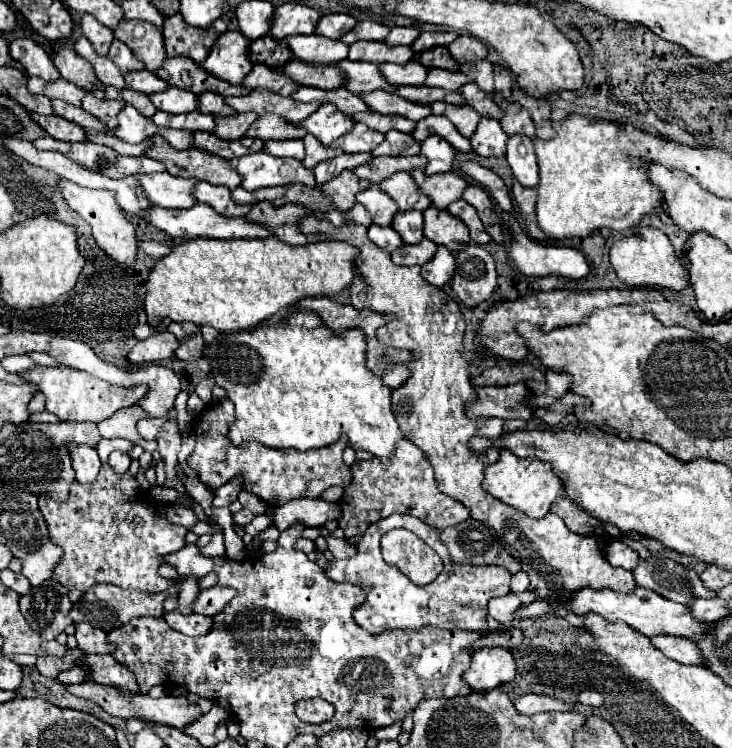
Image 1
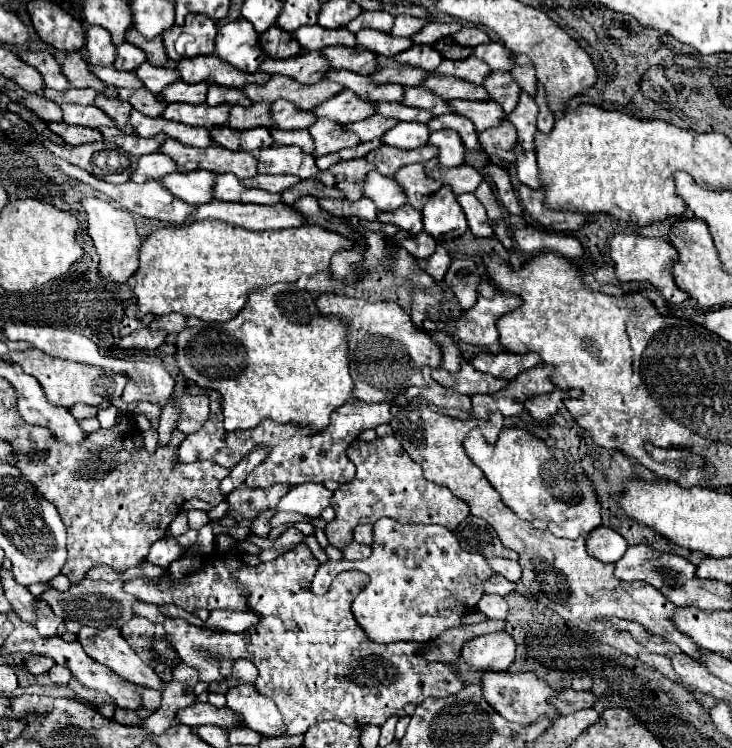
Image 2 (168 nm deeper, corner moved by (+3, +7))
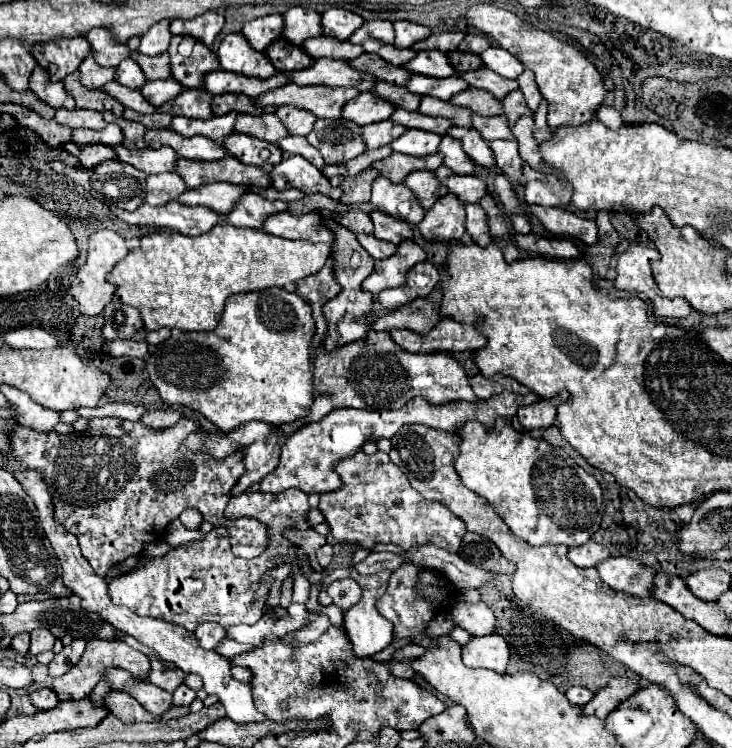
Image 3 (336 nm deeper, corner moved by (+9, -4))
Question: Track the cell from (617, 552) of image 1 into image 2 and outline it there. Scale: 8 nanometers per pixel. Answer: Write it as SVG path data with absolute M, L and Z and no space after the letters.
M597 527L587 537L587 551L605 563L615 563L627 551L627 541L609 527Z

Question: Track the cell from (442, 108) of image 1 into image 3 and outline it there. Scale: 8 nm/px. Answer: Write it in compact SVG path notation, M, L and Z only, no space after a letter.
M473 114L473 128L479 130L483 140L487 140L487 142L493 142L497 138L501 138L501 140L515 140L513 134L511 134L509 124L505 120L505 116L485 118L485 116L479 116L479 114Z

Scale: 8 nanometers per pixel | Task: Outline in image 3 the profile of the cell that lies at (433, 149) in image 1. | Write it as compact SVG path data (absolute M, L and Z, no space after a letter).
M443 136L439 144L439 154L445 158L445 166L451 168L455 174L473 174L475 172L475 162L467 158L463 146L459 140L451 136Z

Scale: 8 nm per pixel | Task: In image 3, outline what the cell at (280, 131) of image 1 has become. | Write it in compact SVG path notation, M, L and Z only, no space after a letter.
M279 106L275 114L281 118L289 134L293 136L307 136L313 130L313 124L317 120L317 116L313 116L311 112L295 108L295 106Z

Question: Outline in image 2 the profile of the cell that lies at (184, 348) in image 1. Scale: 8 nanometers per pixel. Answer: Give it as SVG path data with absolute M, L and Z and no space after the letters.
M169 313L169 315L163 315L163 317L157 317L151 327L159 327L159 329L165 329L167 331L167 343L175 345L177 341L177 335L187 327L187 319L179 313Z

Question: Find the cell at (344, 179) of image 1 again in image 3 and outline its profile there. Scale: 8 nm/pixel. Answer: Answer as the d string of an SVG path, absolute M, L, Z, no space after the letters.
M367 168L365 172L353 176L353 178L341 178L335 176L331 178L333 186L339 186L343 190L341 202L343 204L355 204L355 202L369 202L371 198L371 184L379 176L375 168Z

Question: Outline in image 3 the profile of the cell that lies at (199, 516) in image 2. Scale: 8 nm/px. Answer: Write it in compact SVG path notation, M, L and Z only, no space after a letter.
M187 510L187 512L183 512L183 514L179 516L179 520L185 524L185 528L197 530L199 524L201 524L201 520L203 520L203 516L201 516L199 512L195 512L195 510Z

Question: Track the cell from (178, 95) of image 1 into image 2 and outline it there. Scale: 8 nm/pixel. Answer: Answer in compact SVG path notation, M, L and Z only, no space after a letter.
M175 81L171 85L167 85L163 89L163 93L159 93L157 97L165 103L173 103L173 101L179 101L179 103L205 103L205 95L207 95L207 83L195 83L195 85L189 85L189 83L183 83L183 81Z

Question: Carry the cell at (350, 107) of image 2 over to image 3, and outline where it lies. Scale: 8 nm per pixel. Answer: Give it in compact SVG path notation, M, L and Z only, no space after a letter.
M361 92L357 98L353 98L343 108L343 118L353 120L359 126L389 120L389 116L395 112L391 104L385 104L385 100L377 100L377 96L369 96L369 92Z

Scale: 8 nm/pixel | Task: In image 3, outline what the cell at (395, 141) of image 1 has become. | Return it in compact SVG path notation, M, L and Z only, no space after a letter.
M407 130L401 138L391 142L391 148L409 156L429 156L437 152L437 144L441 142L439 134L425 130Z

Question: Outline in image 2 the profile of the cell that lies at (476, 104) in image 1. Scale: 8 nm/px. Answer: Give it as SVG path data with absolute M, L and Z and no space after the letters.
M507 71L489 73L487 81L483 81L483 87L487 89L489 99L493 99L495 103L499 103L503 107L505 115L509 115L515 109L521 89L519 89L519 85L513 81L513 77Z

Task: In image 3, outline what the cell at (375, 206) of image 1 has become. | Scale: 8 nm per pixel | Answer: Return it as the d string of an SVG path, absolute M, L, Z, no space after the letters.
M383 176L373 182L371 202L377 206L377 210L387 212L395 218L405 218L411 224L419 224L425 216L421 202L405 184L393 184Z

